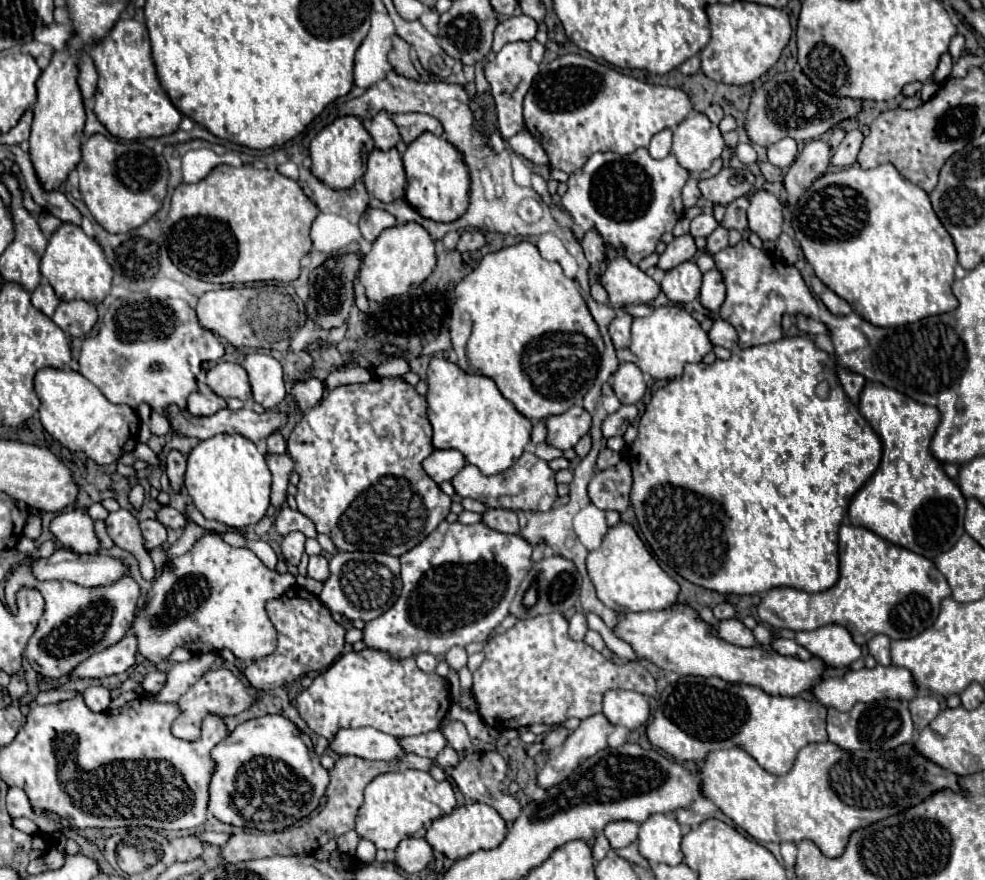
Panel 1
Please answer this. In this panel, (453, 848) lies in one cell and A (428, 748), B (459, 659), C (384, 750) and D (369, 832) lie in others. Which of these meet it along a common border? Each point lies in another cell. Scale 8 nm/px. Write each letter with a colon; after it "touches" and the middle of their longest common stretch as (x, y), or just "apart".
A: apart
B: apart
C: apart
D: touches (436, 820)

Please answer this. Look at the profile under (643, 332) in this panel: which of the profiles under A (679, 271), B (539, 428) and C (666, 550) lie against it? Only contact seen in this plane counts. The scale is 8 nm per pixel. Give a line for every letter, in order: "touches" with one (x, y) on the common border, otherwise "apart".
A: touches (677, 304)
B: apart
C: touches (684, 368)

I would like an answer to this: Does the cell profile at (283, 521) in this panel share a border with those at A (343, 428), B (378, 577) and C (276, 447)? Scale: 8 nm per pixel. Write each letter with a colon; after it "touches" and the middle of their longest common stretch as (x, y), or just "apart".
A: touches (309, 518)
B: apart
C: apart

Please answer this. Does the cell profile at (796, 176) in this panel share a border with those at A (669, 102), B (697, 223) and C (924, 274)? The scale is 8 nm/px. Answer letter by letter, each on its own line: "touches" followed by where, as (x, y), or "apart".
A: apart
B: apart
C: touches (808, 187)

